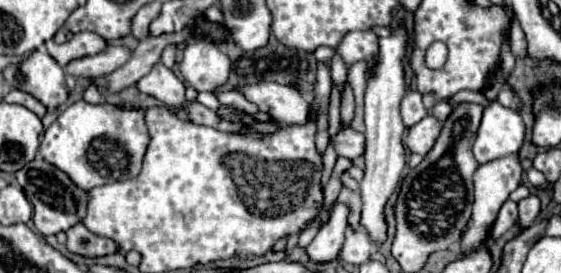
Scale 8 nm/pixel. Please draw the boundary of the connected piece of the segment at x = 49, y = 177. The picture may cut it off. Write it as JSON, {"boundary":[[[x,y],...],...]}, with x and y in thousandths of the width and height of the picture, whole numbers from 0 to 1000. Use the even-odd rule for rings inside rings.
{"boundary":[[[71,564],[50,593],[43,615],[36,615],[29,630],[29,659],[39,681],[46,725],[57,740],[61,755],[61,821],[64,842],[78,864],[86,857],[103,857],[103,850],[118,850],[121,835],[143,821],[153,799],[153,762],[157,762],[157,733],[160,711],[146,689],[139,689],[121,637],[114,637],[111,623],[103,623],[100,608],[93,608],[89,593],[82,593]]]}

